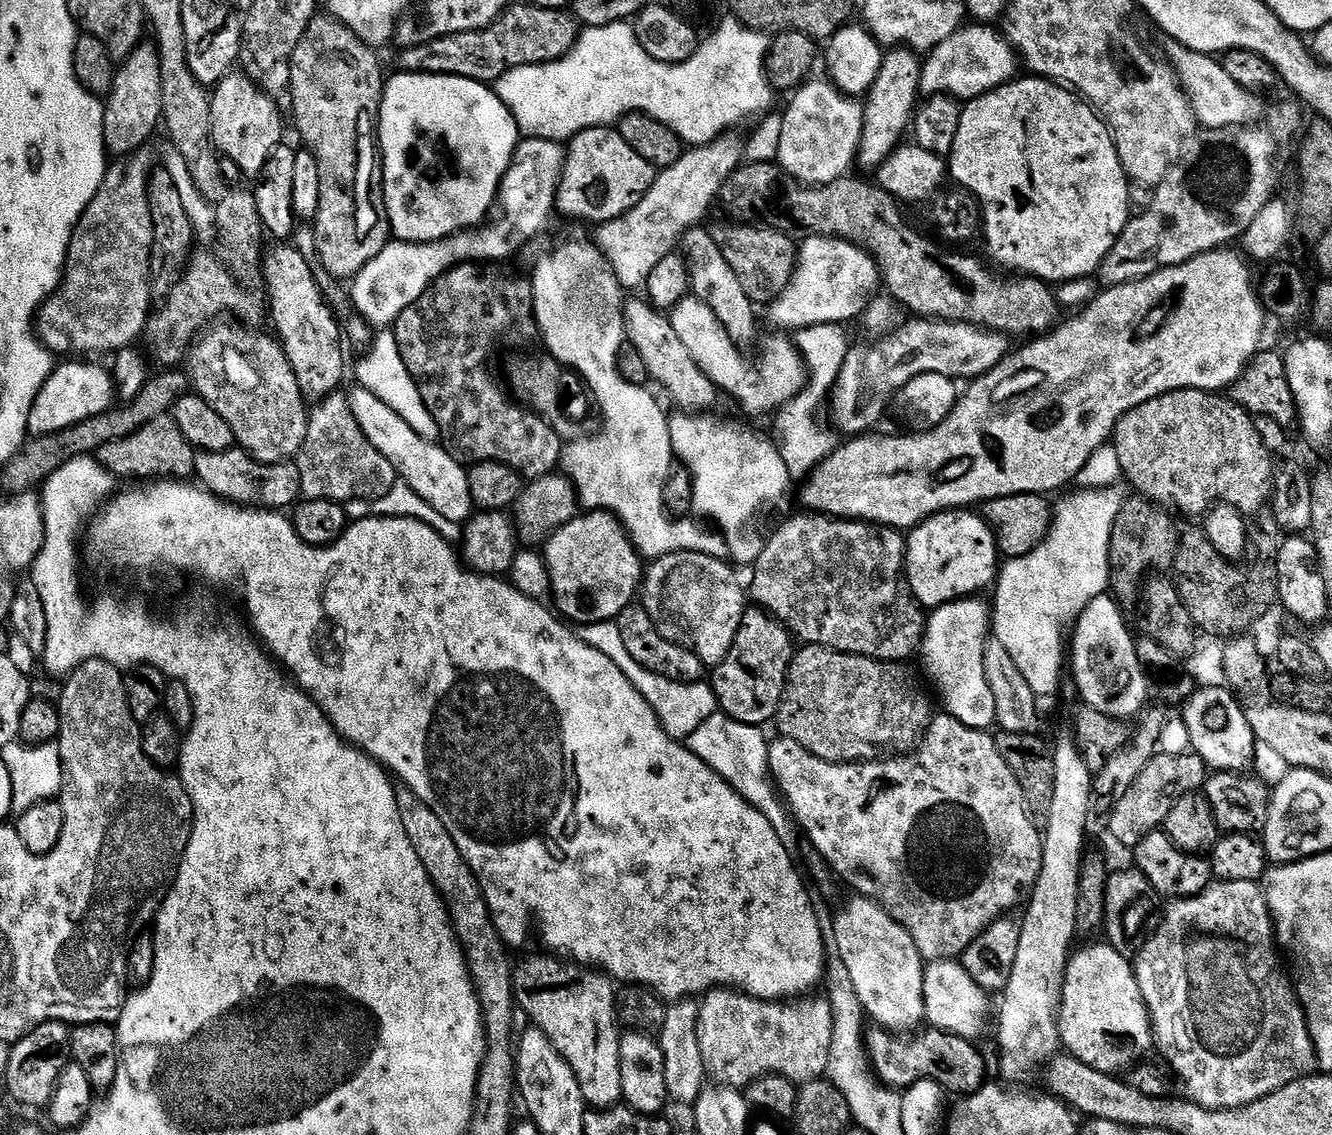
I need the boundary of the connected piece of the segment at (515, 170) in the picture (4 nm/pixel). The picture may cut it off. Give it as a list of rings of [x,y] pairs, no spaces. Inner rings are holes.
[[[523,137],[519,141],[515,148],[511,166],[504,172],[503,182],[500,184],[496,203],[497,211],[500,210],[500,216],[496,223],[489,223],[486,227],[471,232],[456,233],[434,243],[412,244],[395,238],[390,240],[387,246],[375,258],[371,259],[360,272],[357,272],[351,281],[353,284],[350,290],[350,298],[357,310],[355,313],[373,329],[393,327],[399,321],[401,314],[406,309],[412,308],[432,282],[442,274],[459,264],[487,264],[486,262],[510,258],[518,250],[517,244],[510,242],[514,236],[521,236],[522,239],[528,240],[546,231],[552,222],[552,212],[554,216],[556,210],[557,186],[560,184],[562,171],[559,165],[552,166],[551,158],[546,156],[546,148],[548,148],[548,142],[544,139]]]

